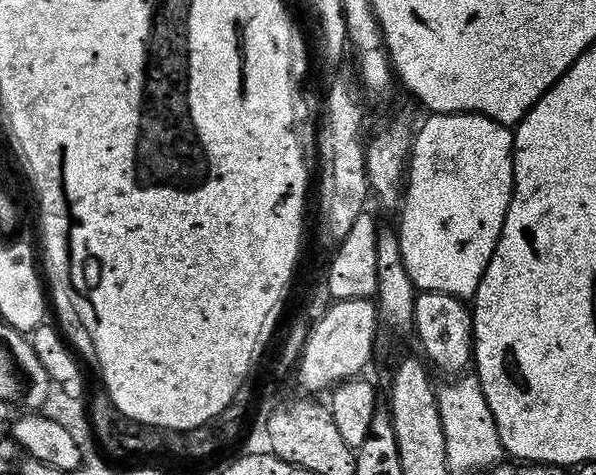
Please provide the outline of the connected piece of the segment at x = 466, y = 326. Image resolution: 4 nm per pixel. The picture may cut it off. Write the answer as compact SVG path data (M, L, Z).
M418 291L414 297L413 334L418 335L419 341L422 342L427 355L425 358L430 358L446 377L457 376L471 366L474 320L471 308L456 296L435 291Z

